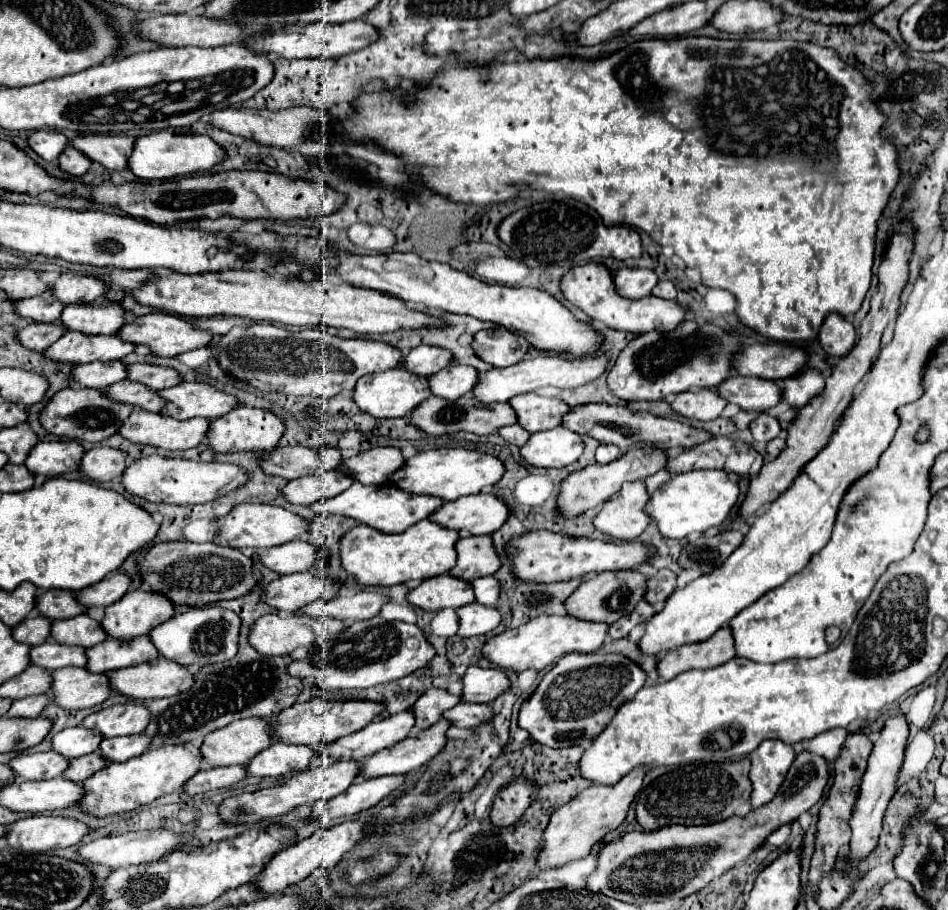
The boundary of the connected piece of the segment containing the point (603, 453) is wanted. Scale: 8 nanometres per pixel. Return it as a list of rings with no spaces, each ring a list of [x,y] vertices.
[[[598,446],[598,450],[596,450],[596,462],[608,464],[608,462],[612,462],[616,458],[618,458],[618,448],[614,448],[614,446]]]

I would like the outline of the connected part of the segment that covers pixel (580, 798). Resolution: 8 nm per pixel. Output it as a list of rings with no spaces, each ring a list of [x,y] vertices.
[[[634,768],[626,778],[622,778],[618,784],[612,786],[590,786],[582,794],[578,794],[574,800],[570,800],[566,806],[558,808],[550,816],[550,824],[544,832],[544,846],[538,852],[538,866],[540,868],[558,868],[574,860],[582,860],[590,854],[592,846],[598,844],[608,832],[618,828],[630,808],[630,802],[643,788],[643,778],[646,768]]]

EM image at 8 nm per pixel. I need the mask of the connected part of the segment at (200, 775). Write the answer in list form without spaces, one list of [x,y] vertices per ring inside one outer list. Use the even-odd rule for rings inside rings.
[[[224,766],[224,768],[206,768],[198,770],[190,780],[184,784],[186,794],[200,794],[210,792],[216,788],[228,788],[246,776],[242,766]]]

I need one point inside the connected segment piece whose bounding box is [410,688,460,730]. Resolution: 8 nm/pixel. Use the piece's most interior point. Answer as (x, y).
(428, 708)

